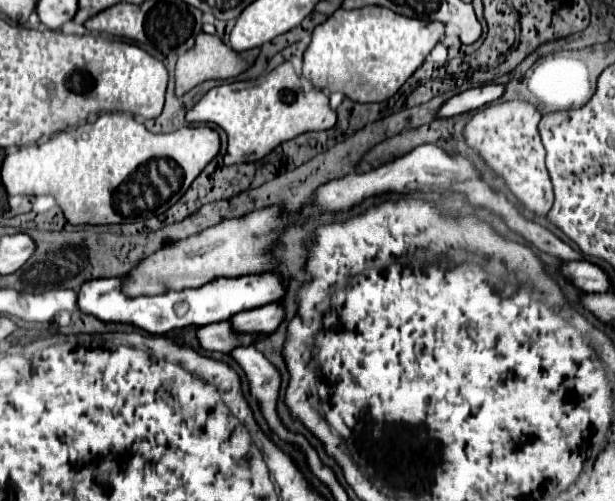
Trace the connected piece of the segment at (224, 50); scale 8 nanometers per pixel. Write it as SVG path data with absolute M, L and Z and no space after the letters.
M201 32L197 36L195 46L187 54L179 56L179 60L177 60L177 66L175 66L175 96L183 96L193 86L197 86L205 80L229 80L229 78L239 76L243 70L247 70L255 62L257 54L259 54L257 48L253 48L245 54L239 54L239 52L231 50L227 44L223 44L223 40L219 40L217 36Z

